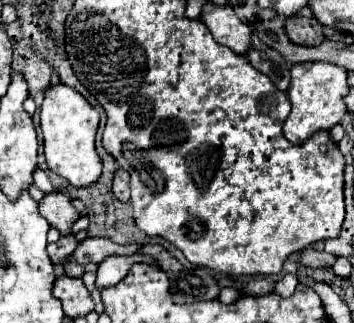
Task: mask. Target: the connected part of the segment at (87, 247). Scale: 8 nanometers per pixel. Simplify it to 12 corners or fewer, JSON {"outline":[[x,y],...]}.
{"outline":[[109,238],[83,240],[71,262],[103,262],[109,256],[133,256],[139,244],[121,246]]}

